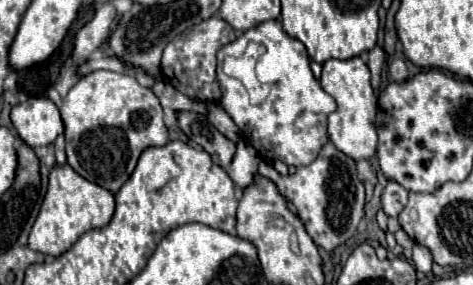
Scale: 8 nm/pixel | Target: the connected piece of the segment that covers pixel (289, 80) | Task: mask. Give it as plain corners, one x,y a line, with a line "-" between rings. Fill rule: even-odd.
265,21
261,25
257,25
245,31
239,35
235,41
227,44
219,50
217,54
217,79
221,83
221,91
223,91
223,97
221,97
221,107
227,111
227,115
237,123
245,143
249,143
251,147
257,149
257,153
265,159
265,161
283,161
287,165
293,165
293,167
301,167
301,165
309,165
321,151
321,147
327,143
327,115
337,107
333,97
327,95
323,91
323,87
317,83
317,79
313,77
311,73
311,67
309,67
311,59
307,55
307,49
305,45
299,41
299,39
293,39
289,37
281,23
279,21
-
247,43
257,43
257,45
263,45
265,47
265,53
255,61
255,77
259,83
263,85
269,85
269,97
259,103
259,105
251,105
249,103
249,95
245,91
245,87
241,87
241,83
237,79
231,79
225,75
223,71
223,63
225,63
225,57
243,57
245,49
247,49

